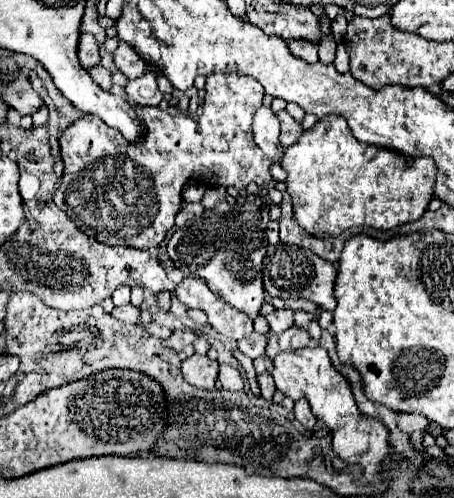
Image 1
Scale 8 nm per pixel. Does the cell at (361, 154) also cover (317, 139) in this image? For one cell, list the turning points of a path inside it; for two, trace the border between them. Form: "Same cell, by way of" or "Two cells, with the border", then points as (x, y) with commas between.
Same cell, by way of (356, 160), (345, 163)

